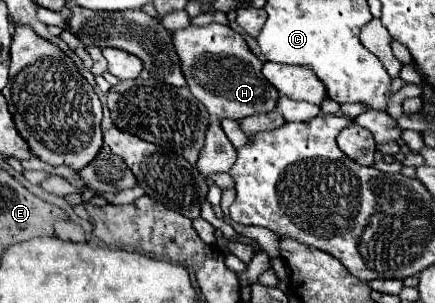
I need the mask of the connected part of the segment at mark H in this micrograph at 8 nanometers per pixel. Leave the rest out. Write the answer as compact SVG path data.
M188 25L184 29L172 31L172 45L180 57L182 73L190 87L190 93L206 105L210 115L218 119L242 119L256 113L274 111L278 101L278 91L264 79L262 61L252 55L242 35L232 31L228 25Z

